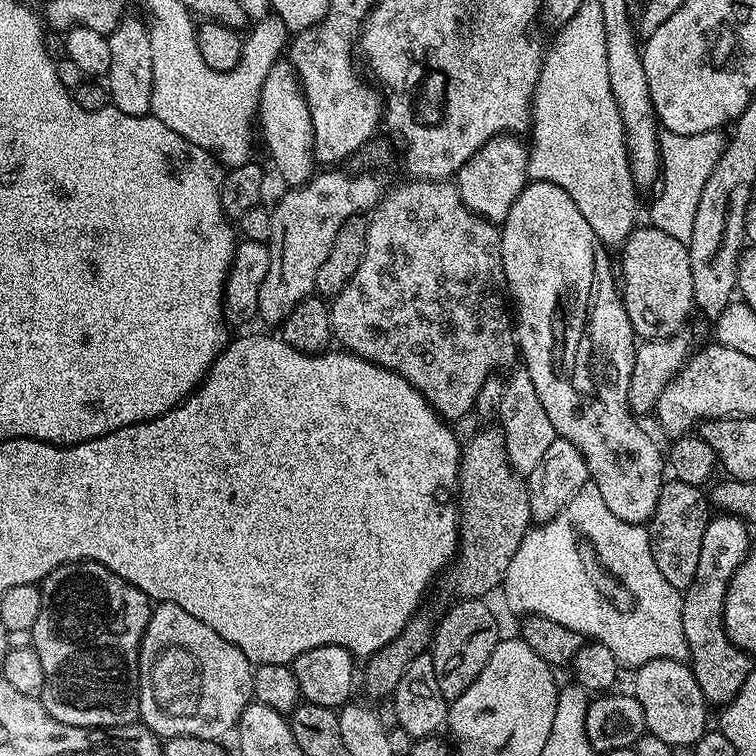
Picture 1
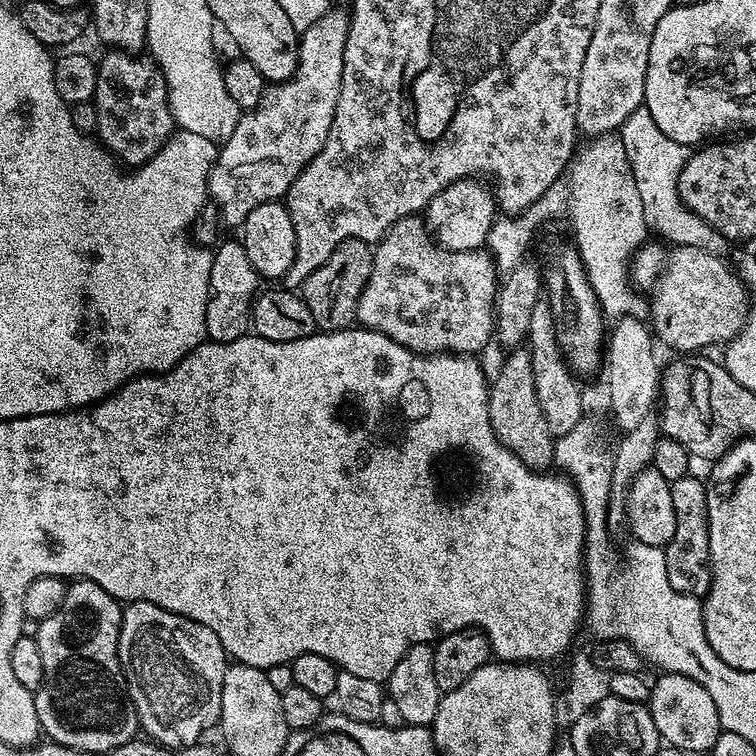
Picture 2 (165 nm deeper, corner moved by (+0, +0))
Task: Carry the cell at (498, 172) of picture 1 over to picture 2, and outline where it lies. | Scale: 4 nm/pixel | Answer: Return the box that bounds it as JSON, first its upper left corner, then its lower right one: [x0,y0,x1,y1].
[426,178,498,252]

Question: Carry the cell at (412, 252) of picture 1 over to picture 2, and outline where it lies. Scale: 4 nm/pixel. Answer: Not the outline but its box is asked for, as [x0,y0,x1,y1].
[356,214,498,354]

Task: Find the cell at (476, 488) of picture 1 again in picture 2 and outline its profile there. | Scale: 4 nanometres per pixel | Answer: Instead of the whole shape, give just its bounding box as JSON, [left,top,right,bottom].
[488,347,554,470]

